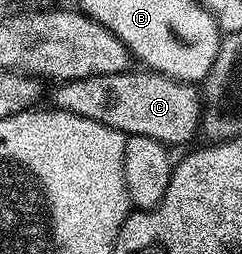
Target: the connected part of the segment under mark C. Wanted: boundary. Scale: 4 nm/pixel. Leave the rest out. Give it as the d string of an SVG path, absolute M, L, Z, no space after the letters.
M128 69L116 75L94 75L58 84L50 106L57 111L77 113L101 125L110 125L124 135L144 135L168 145L187 143L201 127L203 101L198 86L178 83L167 75L146 69Z

